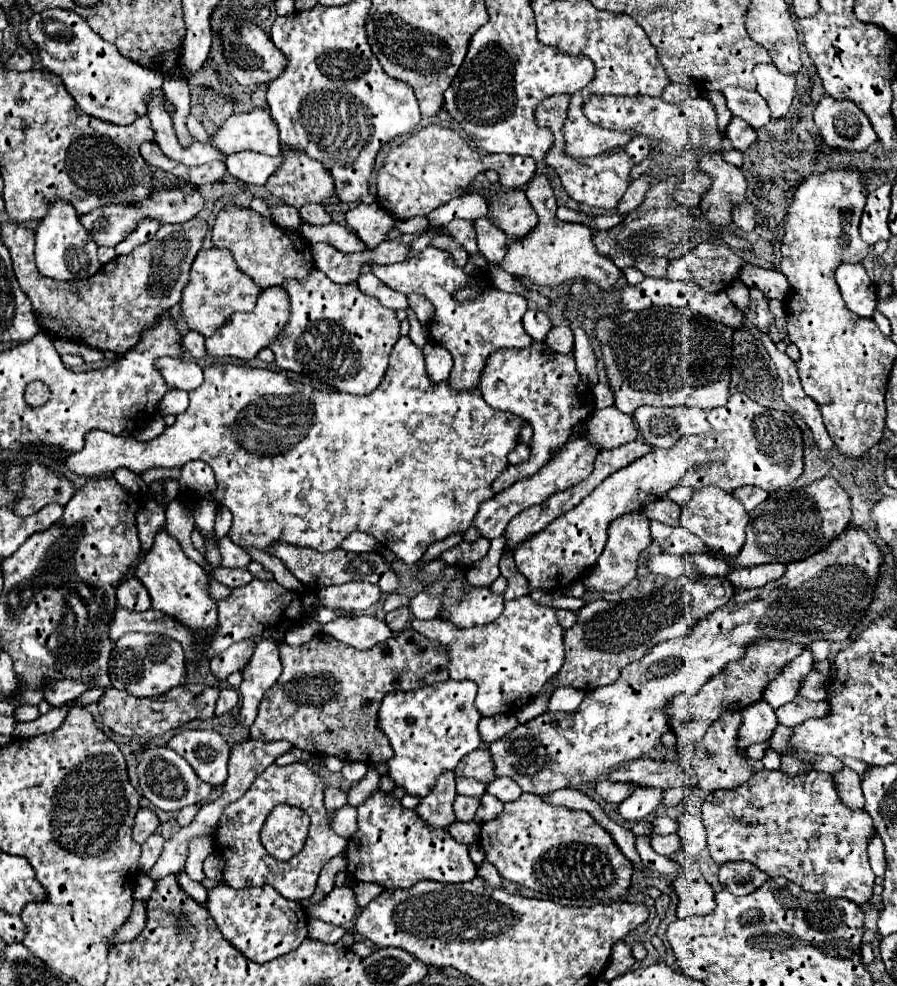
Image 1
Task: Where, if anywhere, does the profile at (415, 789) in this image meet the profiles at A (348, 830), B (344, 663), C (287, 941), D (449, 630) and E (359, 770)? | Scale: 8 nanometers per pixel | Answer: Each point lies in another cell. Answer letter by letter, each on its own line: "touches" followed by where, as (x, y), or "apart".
A: apart
B: touches (380, 706)
C: apart
D: touches (476, 692)
E: apart

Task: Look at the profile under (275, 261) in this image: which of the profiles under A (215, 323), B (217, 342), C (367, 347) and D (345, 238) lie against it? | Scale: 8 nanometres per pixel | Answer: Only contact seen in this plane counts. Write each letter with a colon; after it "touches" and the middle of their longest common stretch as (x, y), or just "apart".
A: touches (238, 266)
B: touches (272, 285)
C: touches (298, 279)
D: touches (305, 237)

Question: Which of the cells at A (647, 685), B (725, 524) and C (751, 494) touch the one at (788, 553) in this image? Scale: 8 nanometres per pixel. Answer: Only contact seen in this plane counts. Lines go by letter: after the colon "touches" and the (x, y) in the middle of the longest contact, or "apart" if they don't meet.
A: touches (820, 550)
B: touches (745, 536)
C: touches (760, 504)

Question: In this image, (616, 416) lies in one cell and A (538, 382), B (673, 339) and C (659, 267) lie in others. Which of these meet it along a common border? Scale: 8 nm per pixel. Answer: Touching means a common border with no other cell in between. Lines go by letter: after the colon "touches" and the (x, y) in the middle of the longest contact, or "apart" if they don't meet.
A: touches (588, 416)
B: touches (622, 411)
C: apart

